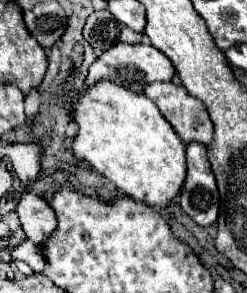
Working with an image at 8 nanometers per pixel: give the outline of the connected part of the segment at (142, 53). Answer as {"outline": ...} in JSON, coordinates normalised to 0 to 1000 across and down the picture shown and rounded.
{"outline":[[[482,143],[466,157],[449,157],[433,177],[417,177],[360,232],[360,259],[352,259],[352,287],[385,287],[393,273],[441,266],[449,280],[571,321],[587,307],[595,287],[619,280],[684,280],[709,253],[700,218],[684,212],[684,198],[660,191],[660,177],[644,177],[636,164],[603,157],[603,150],[506,150]]]}

